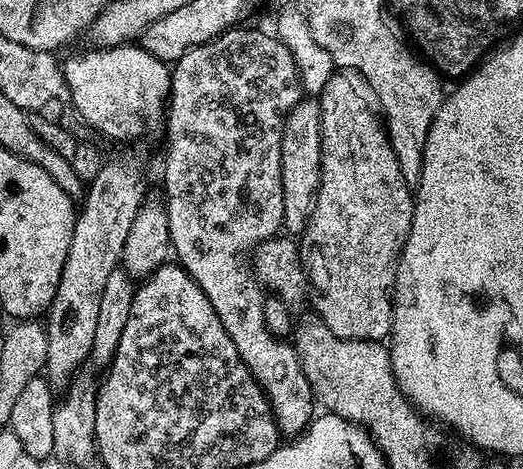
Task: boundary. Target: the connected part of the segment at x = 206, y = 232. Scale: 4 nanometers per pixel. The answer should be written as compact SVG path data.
M238 27L187 51L175 62L169 78L169 100L163 118L165 133L165 197L169 210L169 240L176 264L199 283L215 307L219 323L231 335L243 363L261 384L273 409L278 432L300 436L315 416L311 383L303 375L297 350L288 340L271 335L263 319L266 290L253 272L251 258L264 243L282 232L283 175L281 128L285 117L303 99L299 71L291 51L272 32Z

